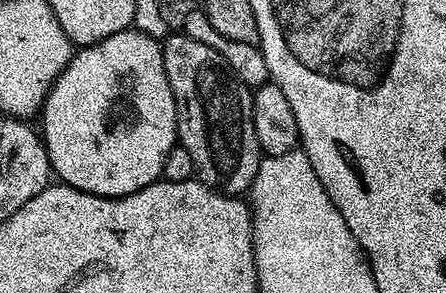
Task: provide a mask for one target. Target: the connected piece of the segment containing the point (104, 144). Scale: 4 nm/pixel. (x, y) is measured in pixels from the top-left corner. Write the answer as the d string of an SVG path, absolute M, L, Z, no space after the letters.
M127 29L120 33L112 33L112 37L108 37L99 43L93 43L91 47L75 50L71 54L70 63L60 73L60 77L52 85L45 103L42 104L41 119L42 127L40 126L40 134L50 158L51 172L61 182L68 184L69 187L75 187L84 193L103 195L109 199L121 199L123 195L131 195L148 185L159 182L162 179L164 157L168 157L168 153L175 147L178 138L178 114L174 104L174 94L168 85L168 77L164 73L162 43L157 39L153 39L152 36L145 35L143 32Z

